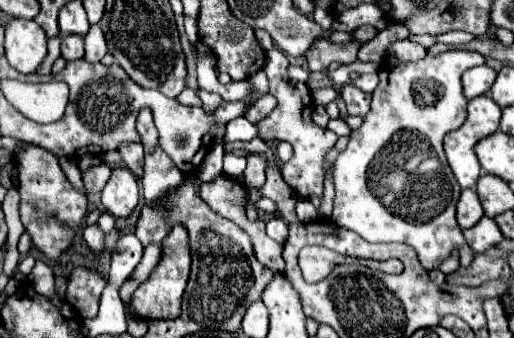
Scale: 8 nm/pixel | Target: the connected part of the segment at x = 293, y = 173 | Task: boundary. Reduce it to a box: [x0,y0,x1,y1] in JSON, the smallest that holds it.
[259,48,337,199]

